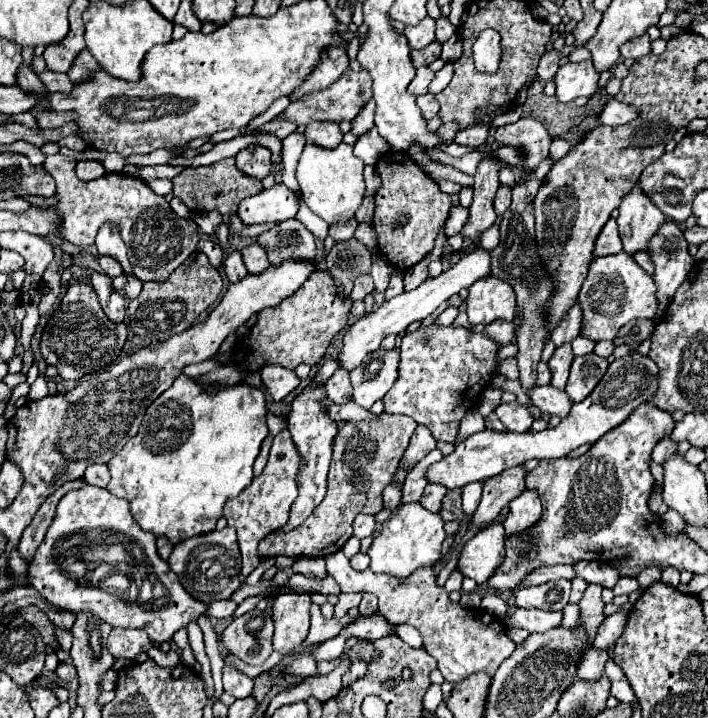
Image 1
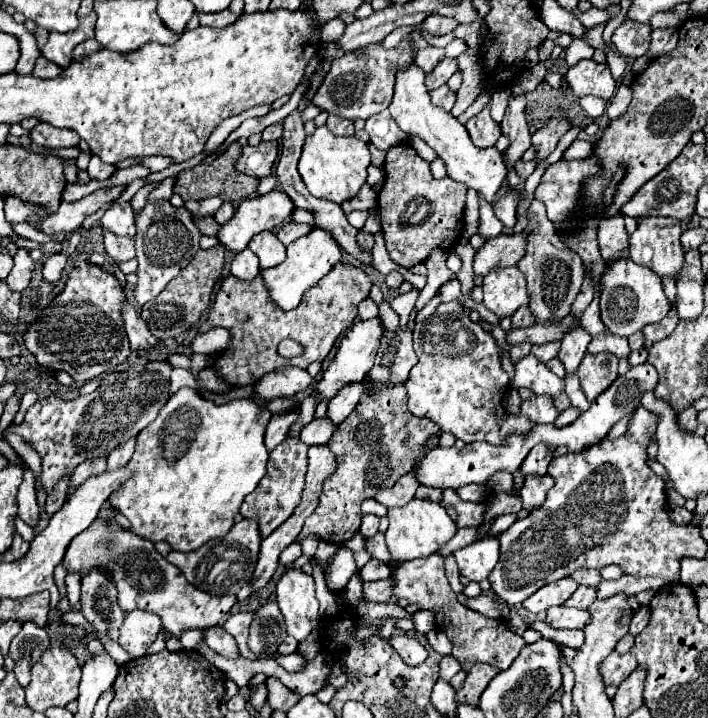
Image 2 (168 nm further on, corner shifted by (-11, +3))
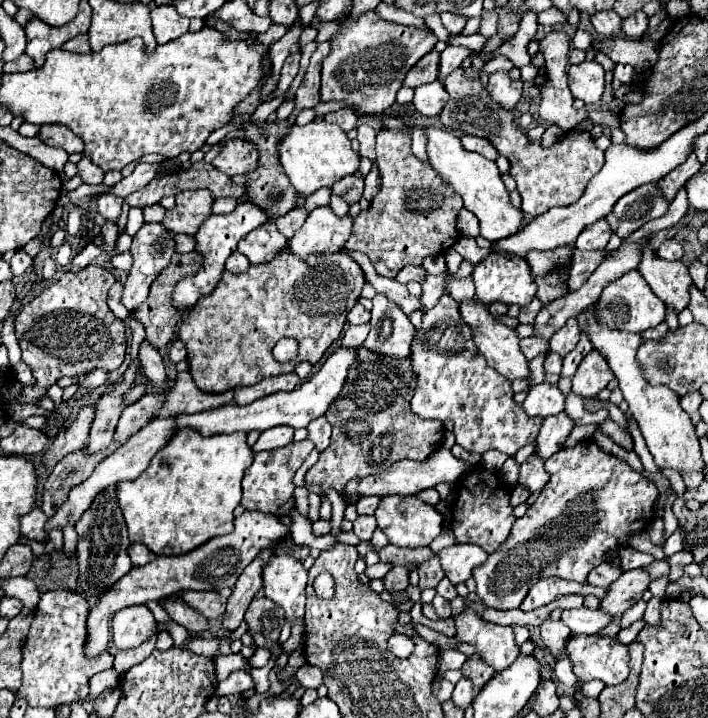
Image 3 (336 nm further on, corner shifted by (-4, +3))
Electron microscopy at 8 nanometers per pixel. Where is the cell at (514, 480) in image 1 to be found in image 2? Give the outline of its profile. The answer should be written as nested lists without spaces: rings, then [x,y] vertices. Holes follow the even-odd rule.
[[[538,444],[536,448],[532,448],[532,452],[528,454],[528,458],[522,462],[520,466],[520,474],[522,476],[528,476],[528,474],[536,474],[536,476],[544,476],[546,474],[546,468],[552,460],[552,454],[554,450],[544,446],[544,444]]]

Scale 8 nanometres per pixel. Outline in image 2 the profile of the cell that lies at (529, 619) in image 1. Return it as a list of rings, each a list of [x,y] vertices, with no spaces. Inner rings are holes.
[[[552,606],[546,610],[546,624],[552,628],[584,628],[590,620],[586,610],[568,608],[568,606]]]

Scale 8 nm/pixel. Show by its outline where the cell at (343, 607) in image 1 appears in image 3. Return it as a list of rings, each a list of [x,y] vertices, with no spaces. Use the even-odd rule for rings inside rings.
[[[405,564],[405,566],[393,566],[393,570],[383,578],[387,592],[399,592],[409,586],[409,572],[417,568],[417,564]]]

